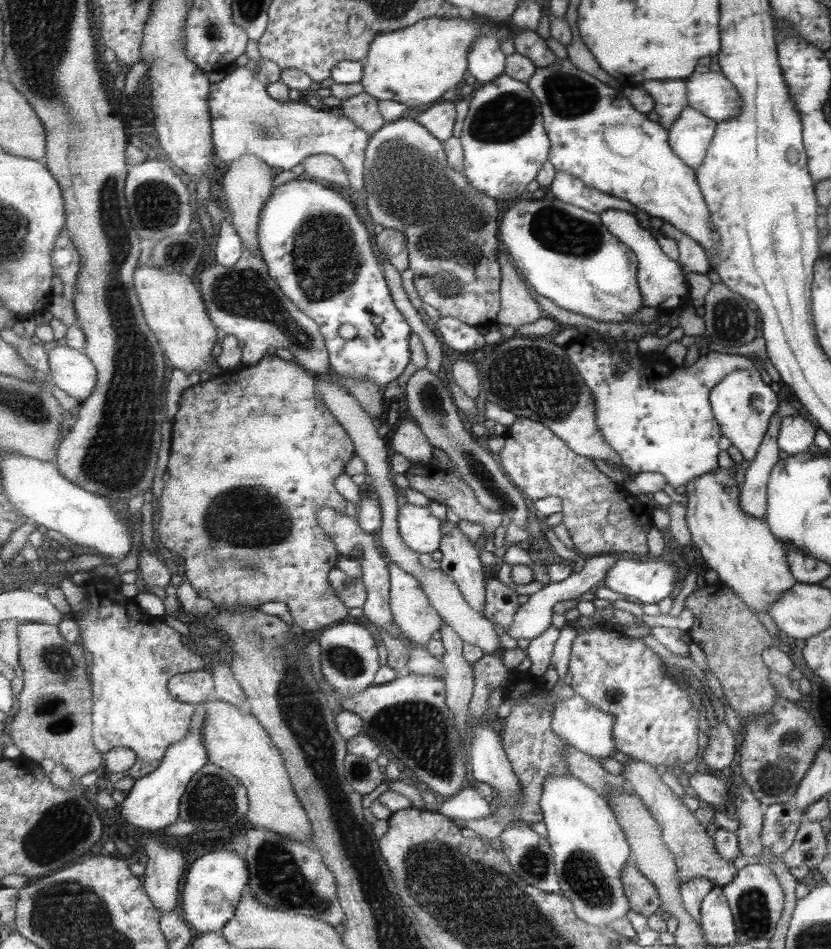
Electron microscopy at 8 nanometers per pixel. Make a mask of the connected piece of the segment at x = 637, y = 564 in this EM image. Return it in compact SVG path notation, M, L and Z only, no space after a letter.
M647 558L647 560L615 560L613 566L605 572L605 578L601 580L601 586L621 594L625 600L643 602L643 604L657 604L663 598L669 598L671 592L675 592L675 580L679 570L673 564L665 564L661 558Z

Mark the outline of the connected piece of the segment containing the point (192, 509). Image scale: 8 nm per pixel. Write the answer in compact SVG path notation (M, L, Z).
M267 356L263 362L259 362L253 368L235 372L225 370L217 378L209 378L207 382L201 382L193 388L189 388L183 394L181 410L177 414L177 422L173 424L171 432L171 456L167 464L169 482L165 484L163 496L161 496L161 522L159 522L159 538L161 546L171 550L171 554L179 556L185 562L185 576L193 584L193 588L199 592L199 596L213 600L221 610L233 608L233 606L255 606L261 608L269 602L285 602L291 608L291 614L295 616L295 626L301 630L319 630L335 624L337 620L347 618L349 606L341 600L337 590L333 588L329 574L339 566L341 562L341 550L337 550L337 542L327 534L325 528L319 526L317 510L323 506L333 506L337 510L347 508L347 498L339 494L335 488L335 480L345 472L347 462L357 454L357 446L353 438L349 436L349 430L337 420L337 416L329 410L325 400L319 400L315 396L317 378L307 372L303 366L295 364L293 360L287 362L279 356Z

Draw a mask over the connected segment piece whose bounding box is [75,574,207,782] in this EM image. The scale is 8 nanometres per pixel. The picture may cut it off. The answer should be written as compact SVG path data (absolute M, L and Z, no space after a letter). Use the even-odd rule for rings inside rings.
M89 576L87 584L83 586L83 594L85 594L85 606L79 614L75 614L75 620L81 626L81 642L83 646L93 654L93 664L91 664L91 676L93 676L93 746L97 748L97 752L101 756L107 756L111 750L115 748L129 748L137 754L137 764L127 770L127 772L119 772L119 774L109 774L111 782L117 782L121 778L133 776L135 780L141 780L149 774L153 774L155 770L161 768L161 764L165 762L165 754L169 750L169 746L173 746L175 742L187 738L191 732L191 722L195 722L205 706L193 706L193 704L183 704L177 702L171 694L169 682L171 678L179 676L179 674L187 674L187 672L201 672L207 670L205 660L191 652L185 644L183 644L183 636L169 628L169 632L141 632L141 626L149 626L157 622L153 616L145 614L139 606L139 602L135 598L129 598L129 594L121 594L121 584L111 582L109 578L97 578L97 576Z

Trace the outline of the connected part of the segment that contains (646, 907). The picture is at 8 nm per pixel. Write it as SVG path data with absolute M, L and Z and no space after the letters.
M633 862L625 864L623 888L625 888L625 896L629 898L631 910L645 918L655 914L655 910L661 906L661 896L659 896L657 888L653 886L653 882L649 878L645 878L637 870L637 866Z

